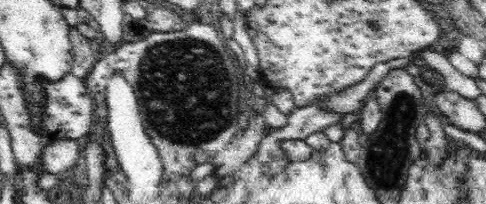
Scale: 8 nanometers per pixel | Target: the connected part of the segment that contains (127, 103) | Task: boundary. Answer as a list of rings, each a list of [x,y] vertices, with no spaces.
[[[114,72],[108,79],[105,87],[106,111],[102,113],[106,119],[109,142],[111,143],[115,157],[118,157],[118,166],[130,181],[134,183],[160,183],[162,179],[162,161],[158,157],[156,146],[146,135],[146,129],[140,119],[138,101],[133,87],[126,81],[122,74]]]

